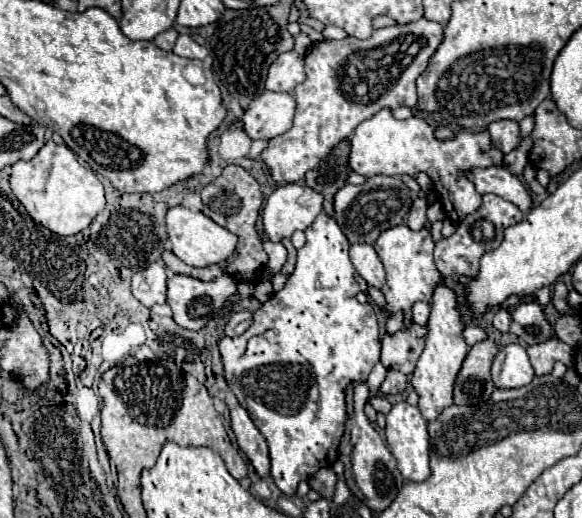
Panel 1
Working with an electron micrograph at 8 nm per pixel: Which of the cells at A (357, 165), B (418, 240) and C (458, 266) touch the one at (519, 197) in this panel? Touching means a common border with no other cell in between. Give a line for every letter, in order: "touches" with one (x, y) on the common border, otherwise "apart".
A: touches (471, 180)
B: apart
C: touches (506, 200)

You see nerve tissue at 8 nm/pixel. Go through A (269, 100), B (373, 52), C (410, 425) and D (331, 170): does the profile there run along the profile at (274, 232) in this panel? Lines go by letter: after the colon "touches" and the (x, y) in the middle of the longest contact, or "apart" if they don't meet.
A: apart
B: touches (288, 183)
C: apart
D: touches (318, 192)

